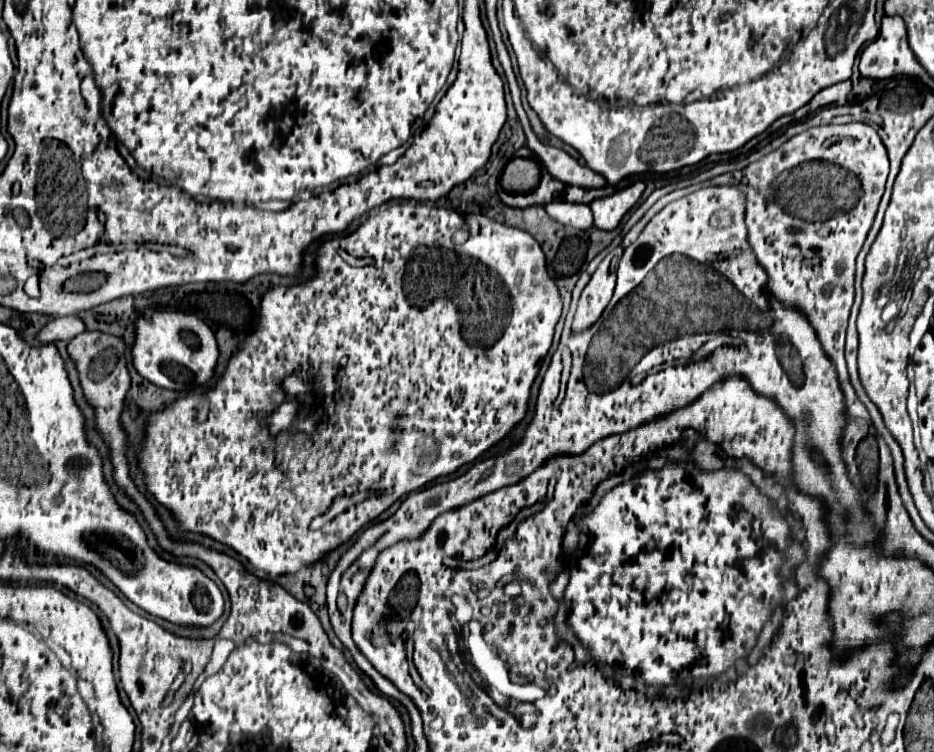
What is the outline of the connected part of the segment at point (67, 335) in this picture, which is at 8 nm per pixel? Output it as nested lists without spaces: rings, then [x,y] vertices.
[[[77,315],[57,317],[57,319],[51,319],[51,321],[39,331],[39,341],[43,341],[43,343],[71,341],[73,337],[77,337],[77,335],[83,333],[83,331],[85,331],[85,323],[83,323],[83,319],[79,319]]]

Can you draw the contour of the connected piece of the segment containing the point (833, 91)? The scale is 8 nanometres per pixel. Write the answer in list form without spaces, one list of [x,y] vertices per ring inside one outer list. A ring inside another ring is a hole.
[[[841,81],[841,83],[835,83],[833,87],[827,87],[825,91],[819,91],[811,101],[809,101],[809,111],[814,112],[815,109],[821,109],[821,107],[827,107],[827,105],[833,105],[841,99],[845,99],[851,91],[851,81]]]

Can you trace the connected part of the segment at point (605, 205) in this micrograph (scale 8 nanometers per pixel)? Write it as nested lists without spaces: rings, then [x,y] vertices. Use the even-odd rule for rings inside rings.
[[[637,181],[635,185],[631,185],[623,191],[617,191],[609,197],[601,197],[601,199],[593,201],[591,211],[595,217],[595,227],[605,229],[605,231],[615,229],[621,223],[621,219],[625,217],[625,213],[639,201],[643,191],[645,191],[645,183]]]

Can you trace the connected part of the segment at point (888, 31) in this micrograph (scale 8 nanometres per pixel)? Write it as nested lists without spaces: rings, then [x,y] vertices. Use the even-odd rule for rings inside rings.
[[[883,17],[877,39],[861,53],[859,71],[867,79],[887,79],[897,75],[917,77],[917,59],[913,59],[913,53],[909,51],[901,17]]]

